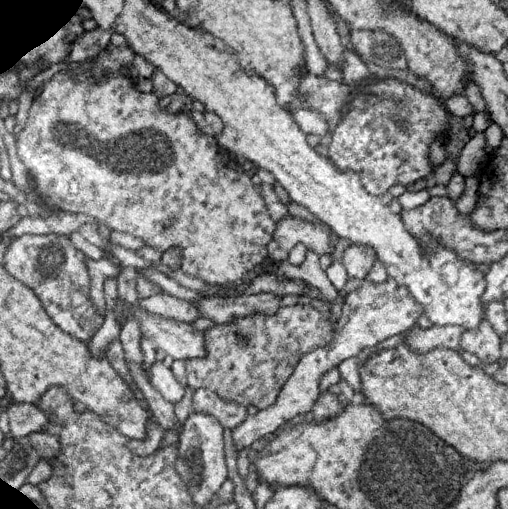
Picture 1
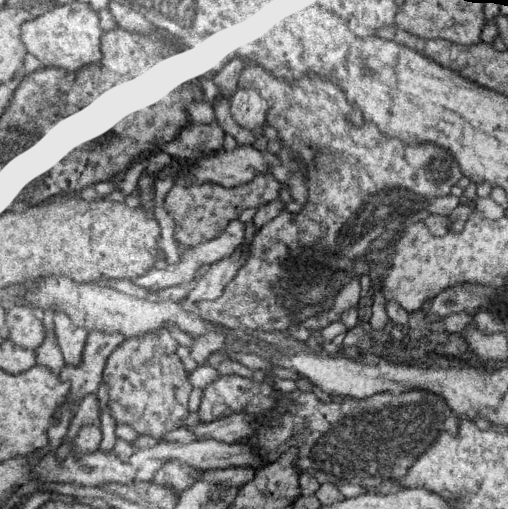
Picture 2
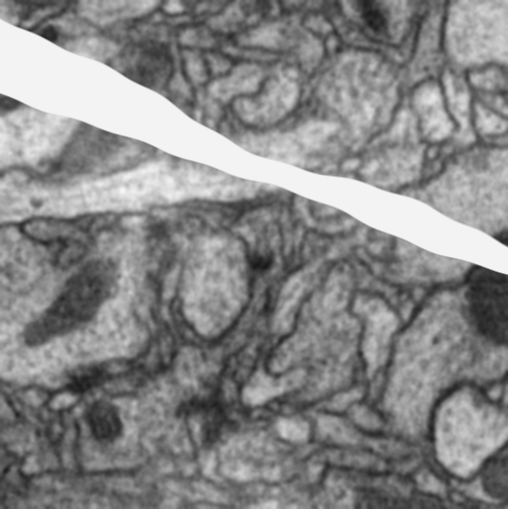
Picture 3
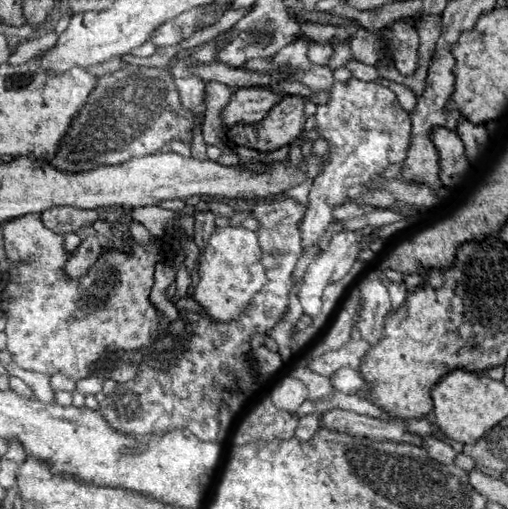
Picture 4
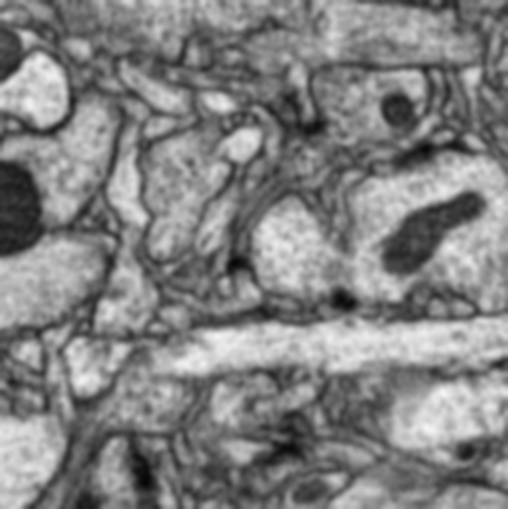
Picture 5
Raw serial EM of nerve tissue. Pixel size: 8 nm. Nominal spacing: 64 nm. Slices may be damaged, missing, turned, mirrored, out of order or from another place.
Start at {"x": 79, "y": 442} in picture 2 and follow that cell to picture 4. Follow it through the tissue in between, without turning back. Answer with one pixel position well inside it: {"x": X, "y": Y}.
{"x": 403, "y": 49}

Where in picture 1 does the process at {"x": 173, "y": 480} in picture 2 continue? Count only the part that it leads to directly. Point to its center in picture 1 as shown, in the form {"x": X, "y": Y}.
{"x": 446, "y": 169}

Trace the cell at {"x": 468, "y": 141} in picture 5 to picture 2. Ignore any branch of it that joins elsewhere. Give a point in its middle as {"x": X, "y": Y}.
{"x": 484, "y": 205}

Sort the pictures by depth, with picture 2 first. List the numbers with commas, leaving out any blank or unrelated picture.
2, 4, 3, 5, 1

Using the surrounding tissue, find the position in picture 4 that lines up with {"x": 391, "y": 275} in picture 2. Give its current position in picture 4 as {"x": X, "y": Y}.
{"x": 143, "y": 288}

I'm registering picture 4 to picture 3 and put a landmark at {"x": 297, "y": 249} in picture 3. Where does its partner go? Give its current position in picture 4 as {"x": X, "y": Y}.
{"x": 315, "y": 240}

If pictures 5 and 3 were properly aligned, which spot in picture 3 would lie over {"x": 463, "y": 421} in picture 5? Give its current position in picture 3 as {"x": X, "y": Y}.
{"x": 27, "y": 122}

